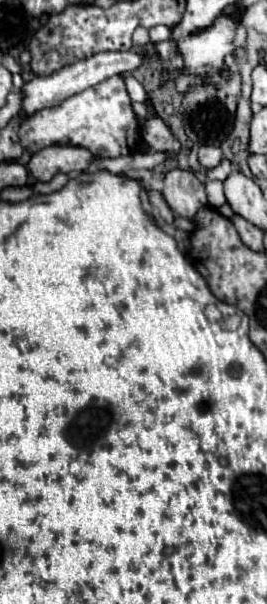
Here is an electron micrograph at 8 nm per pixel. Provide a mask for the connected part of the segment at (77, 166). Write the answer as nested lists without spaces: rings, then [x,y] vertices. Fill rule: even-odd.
[[[53,145],[37,151],[31,157],[31,175],[37,181],[45,181],[45,171],[53,177],[55,173],[81,173],[87,171],[93,163],[95,155],[91,151],[85,151],[83,147],[71,147],[71,145]]]

